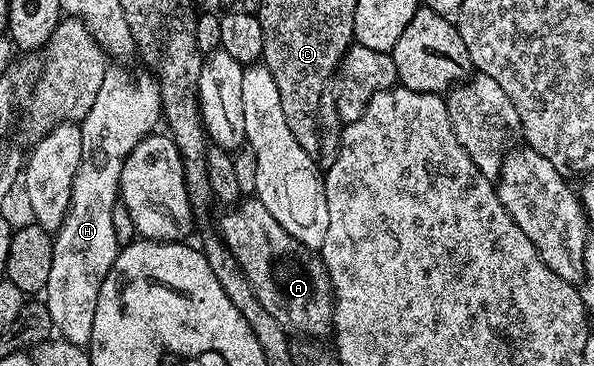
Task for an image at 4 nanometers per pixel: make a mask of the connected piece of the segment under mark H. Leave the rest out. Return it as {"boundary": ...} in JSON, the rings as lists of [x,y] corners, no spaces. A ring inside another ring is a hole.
{"boundary":[[[107,66],[100,93],[96,93],[96,102],[80,120],[80,169],[76,169],[76,177],[72,183],[70,208],[54,235],[52,273],[48,273],[44,292],[46,311],[50,314],[53,330],[77,347],[85,348],[89,344],[92,337],[92,321],[96,321],[96,301],[100,297],[100,285],[104,285],[104,277],[108,277],[120,250],[112,226],[112,211],[113,206],[120,201],[118,190],[124,161],[133,151],[138,150],[138,142],[151,134],[157,128],[154,127],[157,123],[159,126],[162,122],[162,102],[157,78],[150,74],[138,75],[134,79],[122,67]]]}

